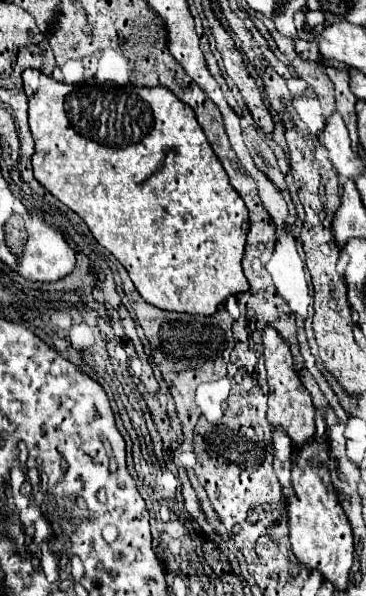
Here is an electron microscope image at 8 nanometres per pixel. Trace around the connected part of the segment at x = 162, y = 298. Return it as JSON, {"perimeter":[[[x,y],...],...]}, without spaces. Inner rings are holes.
{"perimeter":[[[25,70],[23,72],[23,84],[25,94],[29,98],[29,126],[35,138],[35,154],[33,154],[33,172],[35,178],[53,194],[57,196],[65,206],[69,206],[73,212],[77,212],[83,222],[89,226],[95,240],[107,248],[129,272],[129,278],[133,280],[139,294],[153,306],[161,310],[171,312],[185,312],[185,314],[205,314],[211,316],[217,306],[221,306],[229,296],[237,296],[249,290],[249,284],[241,270],[241,258],[243,258],[243,246],[247,236],[247,206],[243,198],[237,194],[237,190],[231,186],[229,176],[225,168],[221,166],[219,158],[215,156],[213,148],[209,146],[203,128],[195,120],[195,112],[183,104],[171,90],[167,88],[137,88],[137,86],[117,86],[117,84],[81,84],[81,86],[69,86],[63,82],[57,82],[49,76],[45,76],[39,70]]]}

